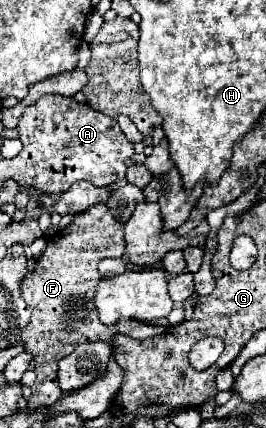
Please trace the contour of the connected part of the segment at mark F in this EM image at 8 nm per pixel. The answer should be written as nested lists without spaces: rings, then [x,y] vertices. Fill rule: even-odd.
[[[105,204],[77,214],[73,222],[47,240],[47,248],[35,264],[35,270],[27,274],[21,282],[21,296],[31,308],[31,320],[25,326],[23,342],[25,350],[33,354],[37,380],[33,392],[27,398],[27,410],[37,410],[43,406],[53,406],[61,398],[61,388],[57,384],[59,360],[69,356],[79,344],[87,342],[107,342],[113,344],[117,334],[127,334],[134,339],[152,338],[163,333],[165,326],[144,324],[132,319],[122,319],[121,324],[101,324],[97,308],[93,304],[93,288],[101,278],[97,264],[103,258],[121,258],[125,254],[123,224],[117,222]]]

